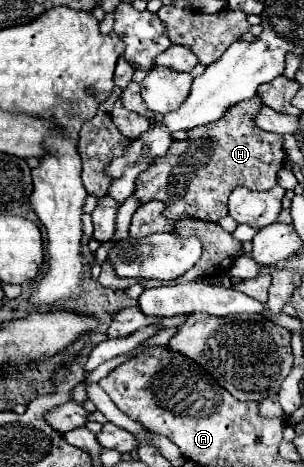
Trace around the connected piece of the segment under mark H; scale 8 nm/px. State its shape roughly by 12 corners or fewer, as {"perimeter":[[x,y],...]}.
{"perimeter":[[256,97],[172,143],[136,179],[168,217],[218,223],[236,187],[266,191],[282,135]]}

